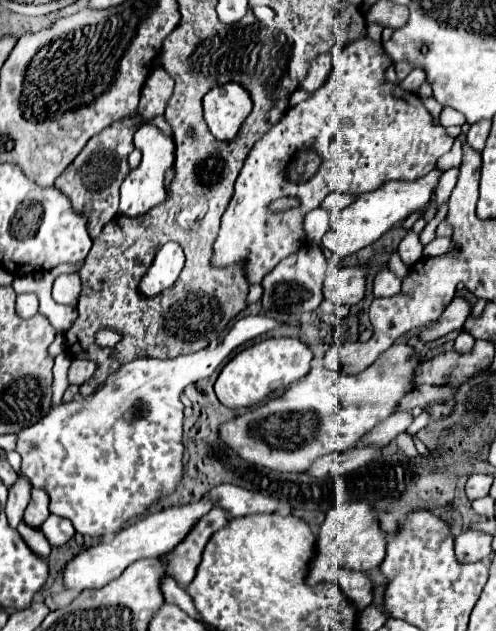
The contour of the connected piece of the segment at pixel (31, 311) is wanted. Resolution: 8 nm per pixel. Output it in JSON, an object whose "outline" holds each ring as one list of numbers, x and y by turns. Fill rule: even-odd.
{"outline":[[21,294,17,296,17,314,21,318,31,318,39,310,39,298,37,294]]}

